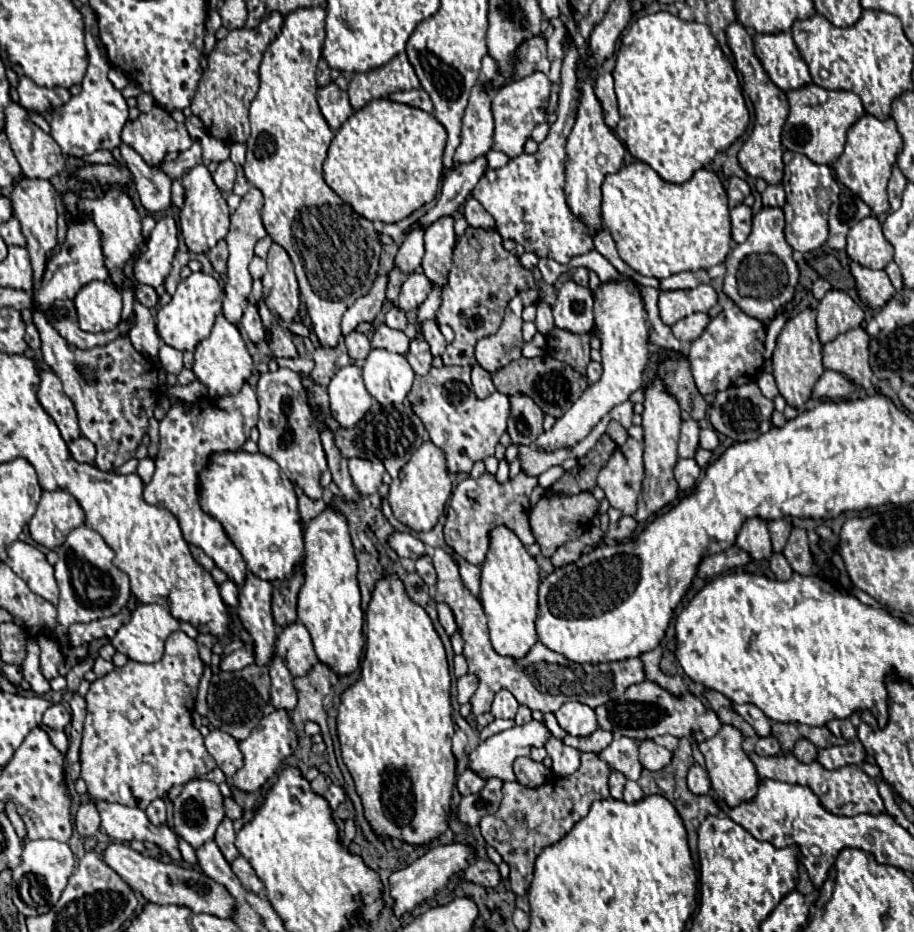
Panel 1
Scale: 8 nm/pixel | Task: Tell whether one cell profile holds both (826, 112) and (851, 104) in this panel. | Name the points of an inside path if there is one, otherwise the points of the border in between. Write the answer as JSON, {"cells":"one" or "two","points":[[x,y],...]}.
{"cells":"one","points":[[836,102]]}

